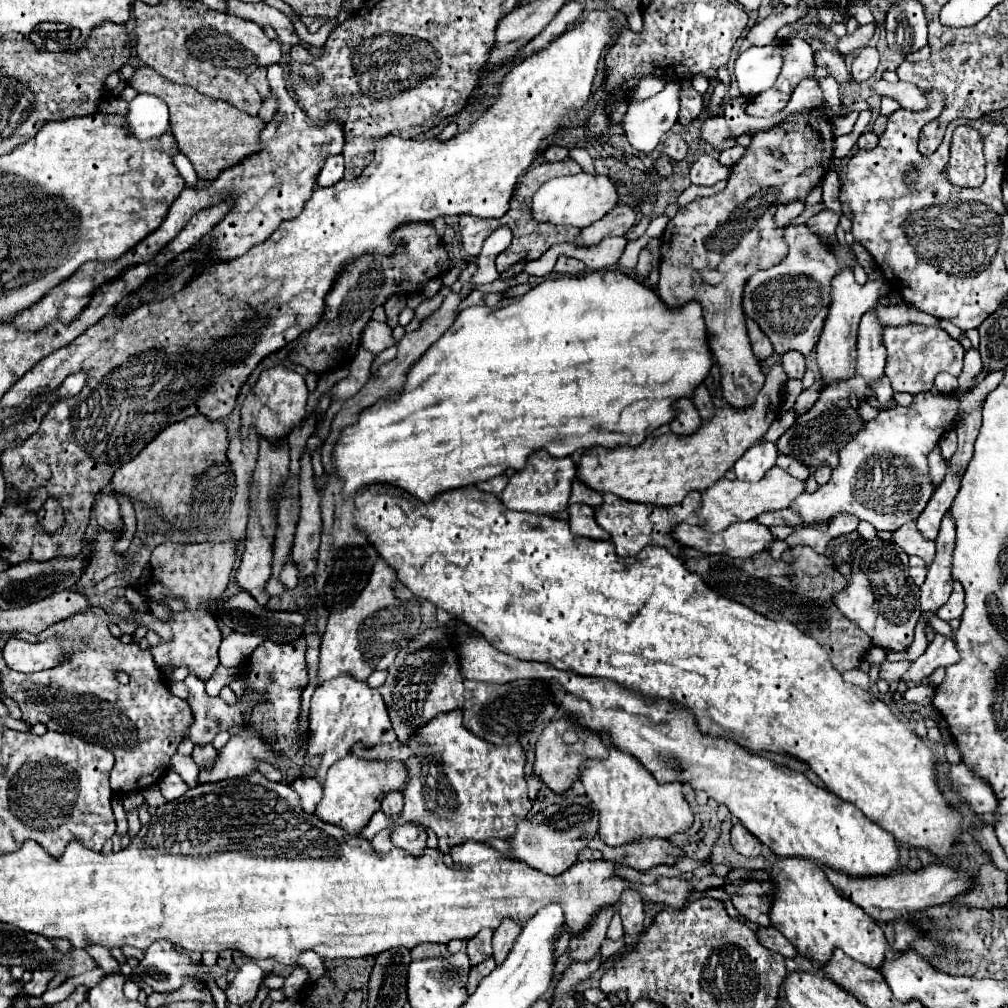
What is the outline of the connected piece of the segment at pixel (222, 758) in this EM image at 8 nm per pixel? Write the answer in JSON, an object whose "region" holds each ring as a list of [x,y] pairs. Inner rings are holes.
{"region":[[[243,729],[241,735],[231,737],[229,743],[219,751],[215,767],[211,771],[203,769],[199,773],[199,783],[223,781],[229,777],[243,777],[257,769],[255,765],[257,759],[263,759],[271,765],[277,763],[267,743],[263,745],[263,741],[255,733],[251,733],[249,729]]]}

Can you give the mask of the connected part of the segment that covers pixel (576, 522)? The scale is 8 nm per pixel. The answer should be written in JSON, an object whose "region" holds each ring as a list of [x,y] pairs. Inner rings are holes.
{"region":[[[583,503],[577,505],[569,505],[569,527],[571,533],[581,535],[581,537],[589,537],[589,539],[601,539],[607,541],[609,533],[605,533],[599,525],[595,525],[595,509]]]}

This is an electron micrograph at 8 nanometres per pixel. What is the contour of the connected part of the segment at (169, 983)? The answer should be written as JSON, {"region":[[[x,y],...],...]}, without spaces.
{"region":[[[159,939],[145,949],[143,961],[135,967],[135,975],[141,983],[149,985],[153,991],[175,991],[183,981],[193,979],[197,973],[203,977],[207,967],[195,965],[191,957],[179,955],[175,945],[167,939]]]}

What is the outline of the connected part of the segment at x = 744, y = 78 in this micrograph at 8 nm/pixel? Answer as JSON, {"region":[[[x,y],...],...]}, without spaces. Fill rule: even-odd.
{"region":[[[781,41],[767,47],[749,47],[735,61],[735,79],[743,97],[751,99],[769,89],[781,69]]]}

